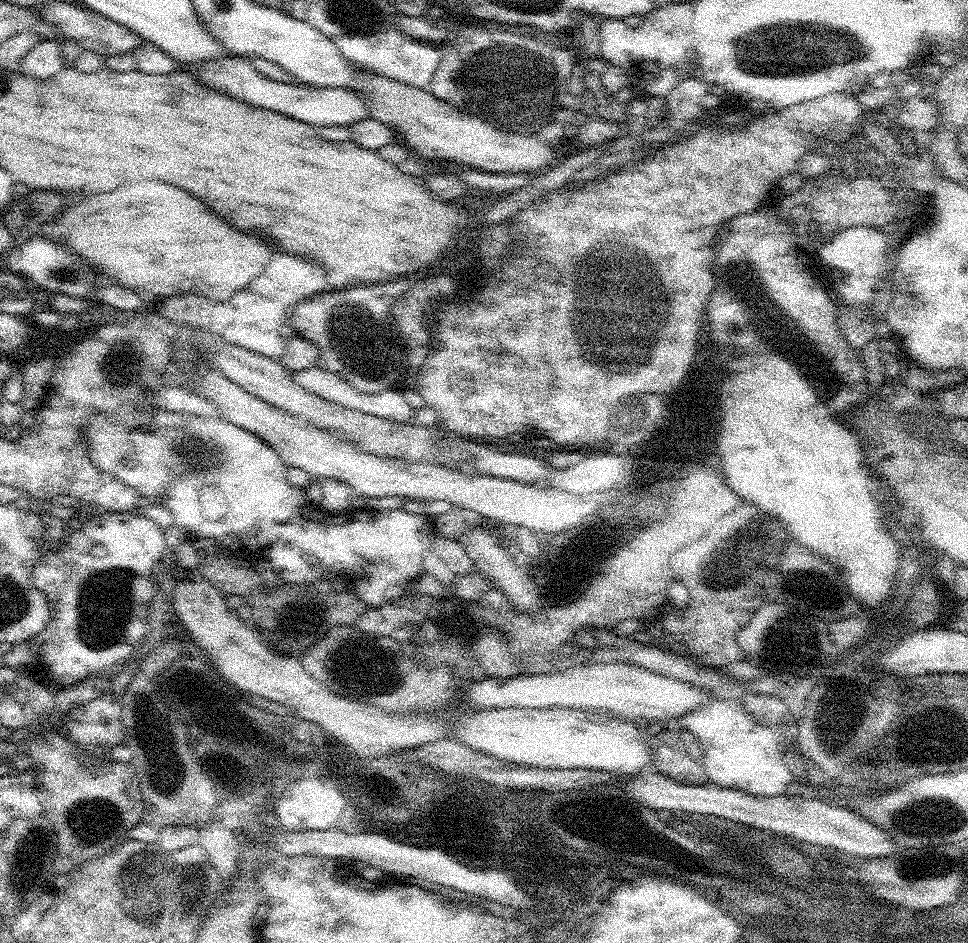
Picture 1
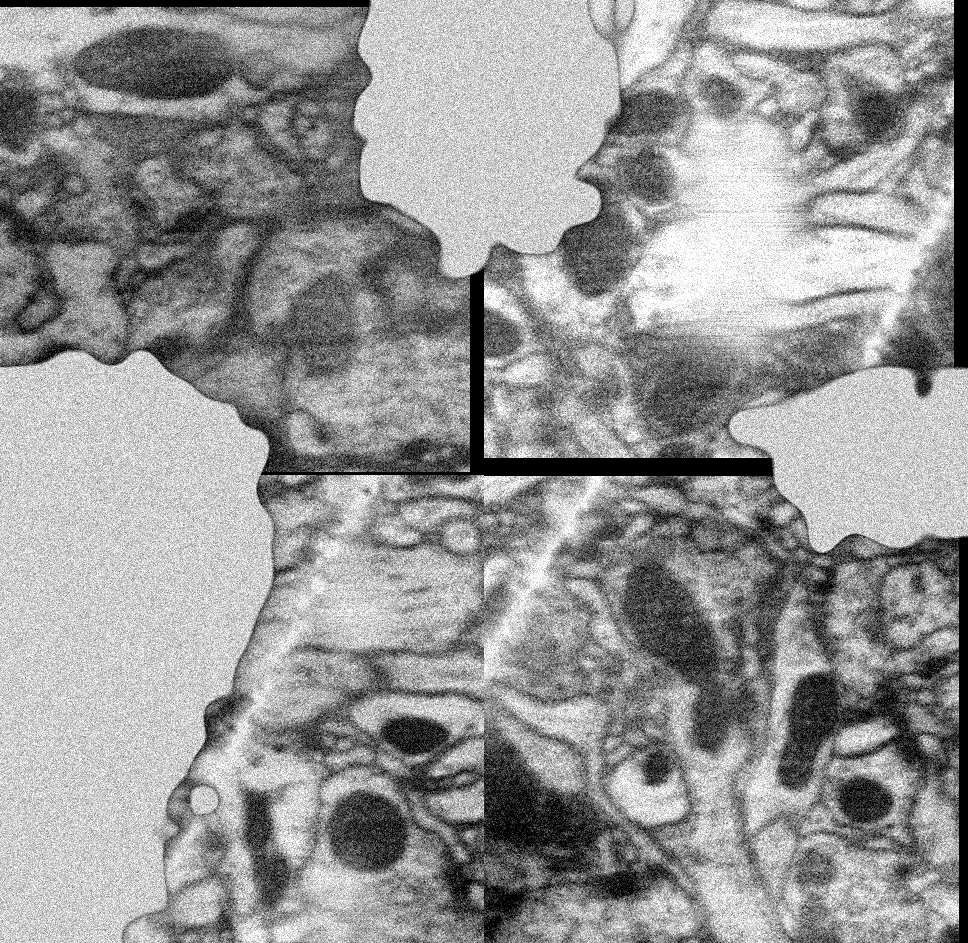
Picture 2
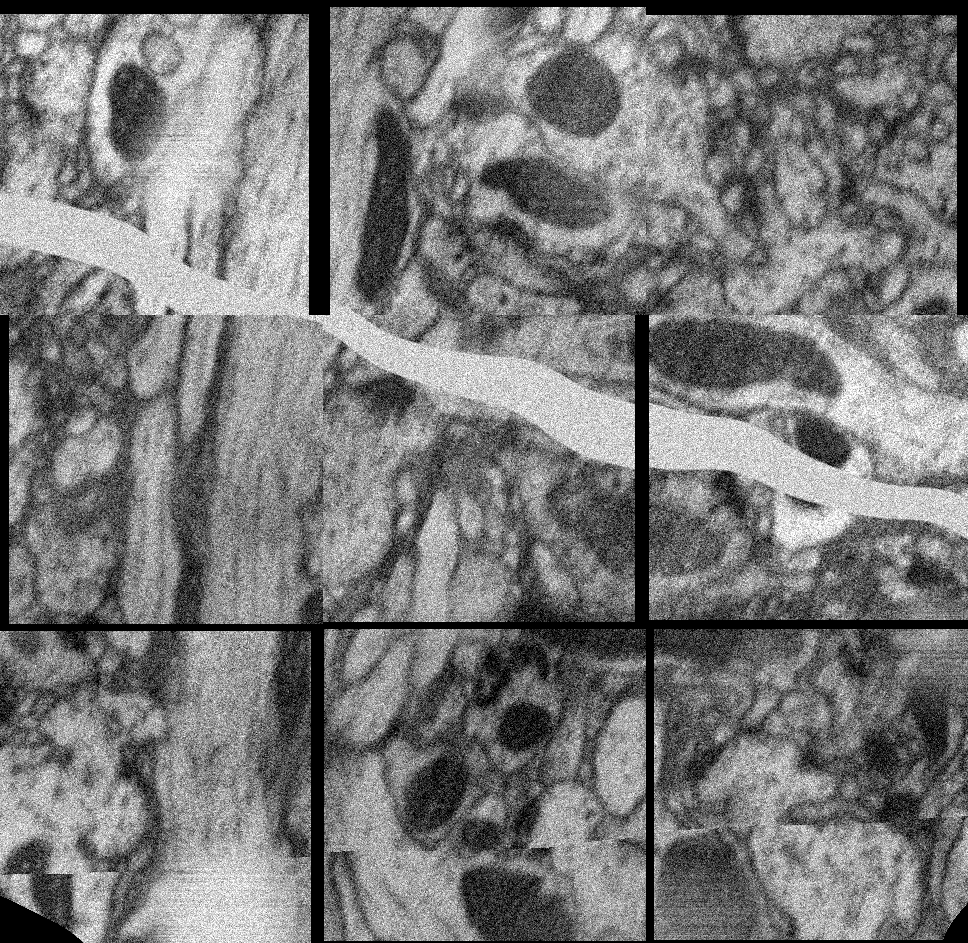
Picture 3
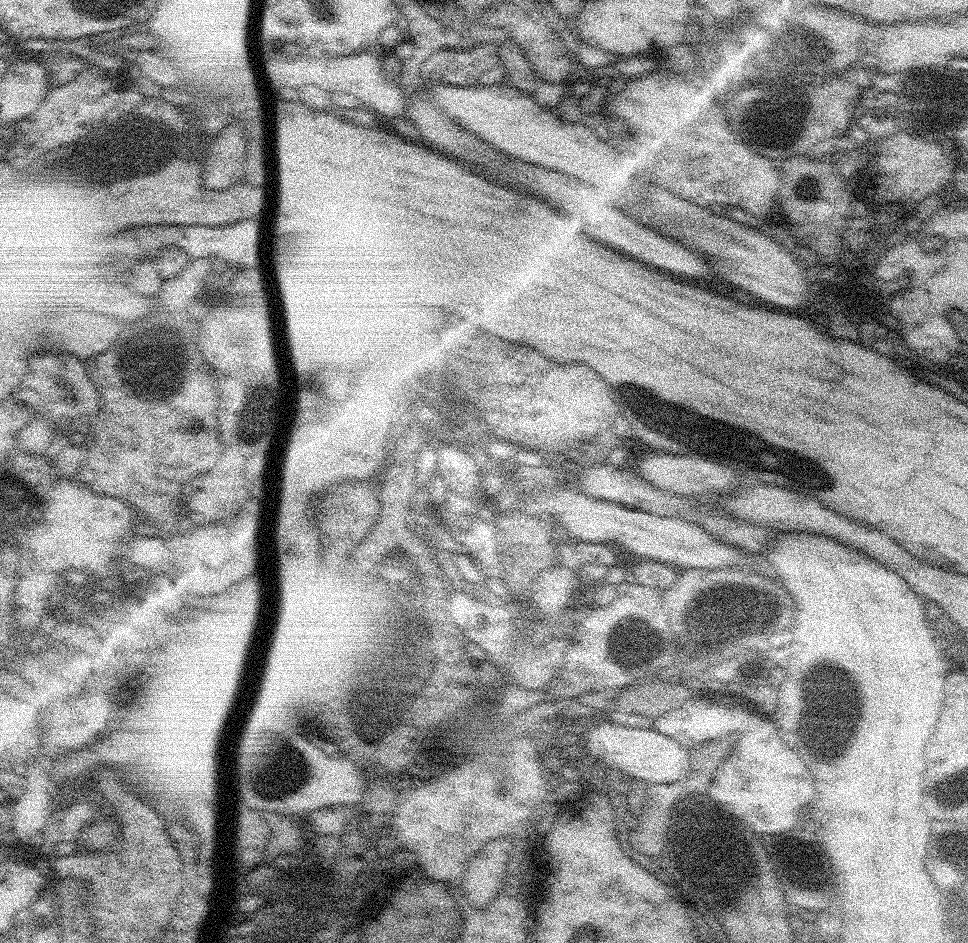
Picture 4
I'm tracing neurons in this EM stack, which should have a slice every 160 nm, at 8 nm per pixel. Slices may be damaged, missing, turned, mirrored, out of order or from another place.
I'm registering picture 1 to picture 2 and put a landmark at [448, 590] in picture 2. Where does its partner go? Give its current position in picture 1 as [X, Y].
[41, 126]

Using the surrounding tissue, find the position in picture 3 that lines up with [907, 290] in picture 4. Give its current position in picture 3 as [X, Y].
[75, 763]

